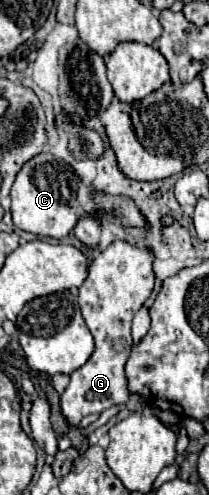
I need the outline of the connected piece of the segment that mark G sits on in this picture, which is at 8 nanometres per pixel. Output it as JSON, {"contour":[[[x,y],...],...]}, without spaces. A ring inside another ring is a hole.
{"contour":[[[116,240],[94,258],[88,276],[80,286],[78,302],[82,308],[84,322],[94,336],[96,348],[88,362],[80,370],[70,374],[70,384],[60,398],[62,414],[74,428],[78,428],[80,420],[88,414],[100,414],[114,404],[128,402],[124,364],[132,350],[130,326],[134,314],[142,308],[154,288],[152,260],[154,256],[148,250],[130,246],[124,240]]]}

